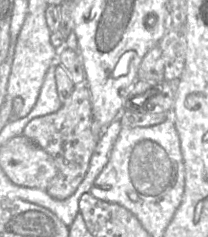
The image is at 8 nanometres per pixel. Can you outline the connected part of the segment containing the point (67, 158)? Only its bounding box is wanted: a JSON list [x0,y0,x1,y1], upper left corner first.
[22,84,100,200]

